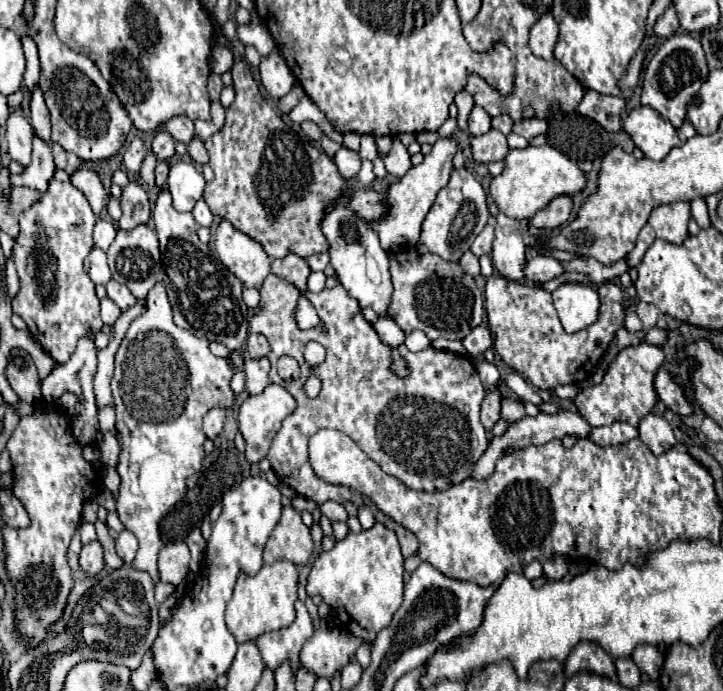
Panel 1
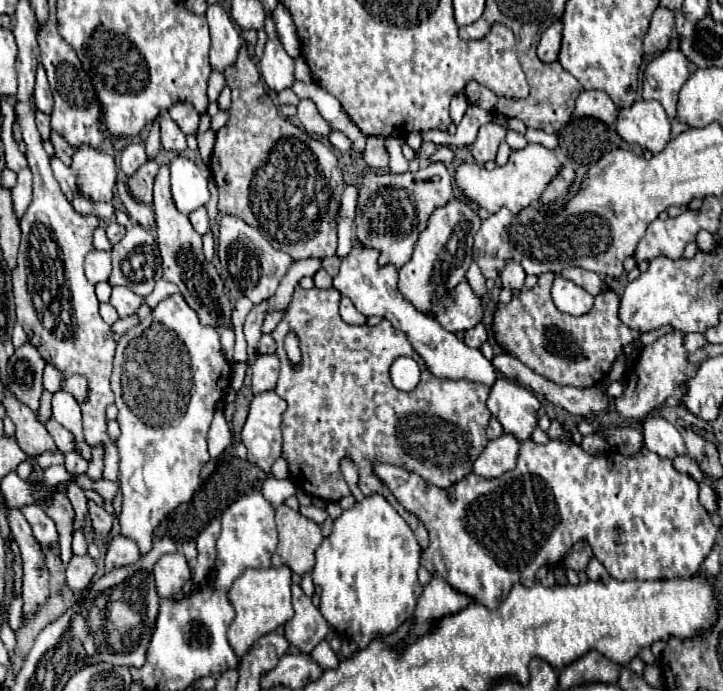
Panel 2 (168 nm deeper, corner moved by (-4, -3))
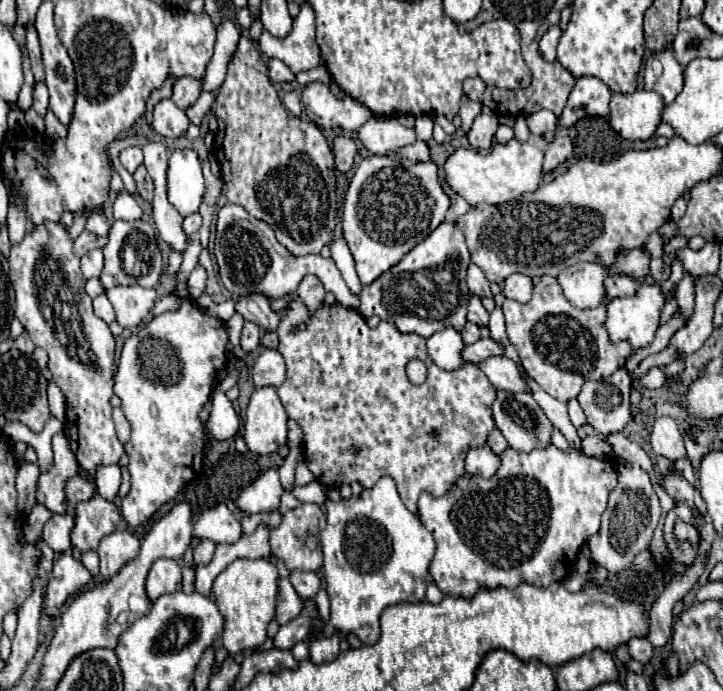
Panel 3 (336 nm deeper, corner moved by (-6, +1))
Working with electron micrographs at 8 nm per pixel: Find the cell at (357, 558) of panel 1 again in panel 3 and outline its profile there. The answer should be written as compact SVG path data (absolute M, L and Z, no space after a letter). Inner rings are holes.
M384 476L376 482L372 490L364 490L360 496L352 496L340 502L326 502L328 524L320 534L322 554L324 554L324 578L330 596L330 624L348 634L356 634L364 644L374 644L380 634L380 614L394 604L402 602L422 602L426 592L426 572L430 566L430 544L434 544L432 534L422 526L422 522L406 510L402 504L396 484L392 478Z

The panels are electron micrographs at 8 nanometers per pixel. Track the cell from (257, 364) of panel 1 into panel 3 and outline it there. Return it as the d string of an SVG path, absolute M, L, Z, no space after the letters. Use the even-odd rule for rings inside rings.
M264 350L252 368L252 380L256 386L274 386L278 388L284 382L286 366L278 350Z

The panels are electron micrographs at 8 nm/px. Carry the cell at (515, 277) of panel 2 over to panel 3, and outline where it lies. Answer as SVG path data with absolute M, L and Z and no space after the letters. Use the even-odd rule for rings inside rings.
M512 274L504 282L504 296L516 302L528 302L532 296L532 278L522 274Z

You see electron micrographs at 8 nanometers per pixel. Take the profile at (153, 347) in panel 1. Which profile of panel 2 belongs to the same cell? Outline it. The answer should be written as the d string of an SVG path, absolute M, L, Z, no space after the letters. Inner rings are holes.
M172 294L162 300L150 316L126 332L118 342L112 372L112 390L120 410L118 424L122 428L118 448L120 490L124 494L124 504L118 520L122 536L134 540L142 554L152 548L152 532L166 518L166 514L170 514L178 504L190 502L192 494L200 486L200 470L210 460L206 448L208 428L222 392L230 386L230 374L232 366L220 350L218 328L202 324L182 294Z

